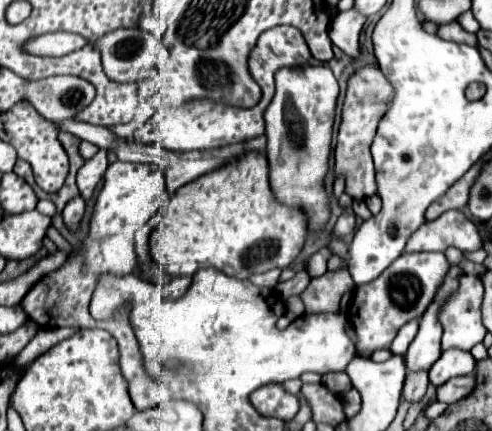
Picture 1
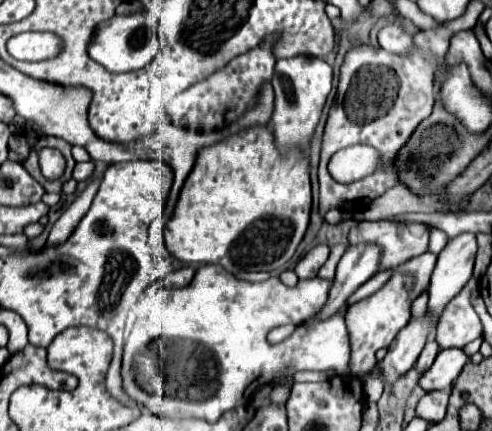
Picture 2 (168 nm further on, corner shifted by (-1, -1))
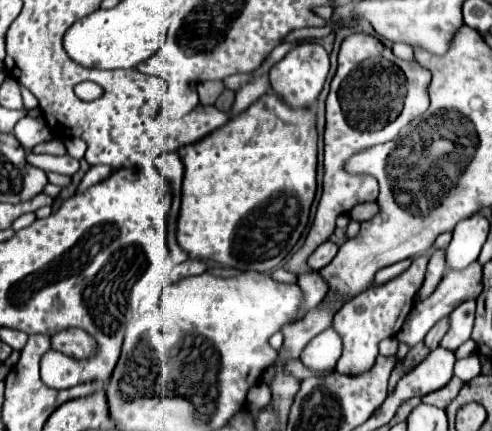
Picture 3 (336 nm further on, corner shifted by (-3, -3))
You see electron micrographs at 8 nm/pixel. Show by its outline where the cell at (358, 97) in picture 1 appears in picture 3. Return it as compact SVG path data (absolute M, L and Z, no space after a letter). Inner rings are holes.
M352 33L342 41L338 53L338 69L330 85L330 95L326 101L326 131L324 131L324 193L318 203L316 219L306 237L304 247L294 253L286 263L286 269L300 275L310 271L306 267L308 255L324 243L334 227L336 217L350 213L352 207L378 199L378 183L372 177L348 175L342 165L344 161L378 143L396 139L396 135L418 115L422 115L428 105L428 83L430 71L422 67L416 59L398 59L392 49L384 47L376 37L364 33Z

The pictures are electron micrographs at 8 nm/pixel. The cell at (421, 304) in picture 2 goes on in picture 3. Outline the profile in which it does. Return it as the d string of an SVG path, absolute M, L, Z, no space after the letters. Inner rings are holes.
M432 251L430 255L430 263L428 263L428 271L426 271L426 279L424 279L424 285L420 287L418 291L418 301L424 301L426 297L430 297L434 293L434 289L438 287L438 283L442 281L446 273L446 267L444 267L444 251Z

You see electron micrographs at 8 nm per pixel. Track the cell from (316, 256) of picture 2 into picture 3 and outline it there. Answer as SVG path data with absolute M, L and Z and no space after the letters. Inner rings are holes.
M332 241L322 243L322 245L308 257L308 267L312 267L314 271L324 269L324 267L332 261L332 257L336 255L336 251L338 251L338 245L336 245L336 243L332 243Z

